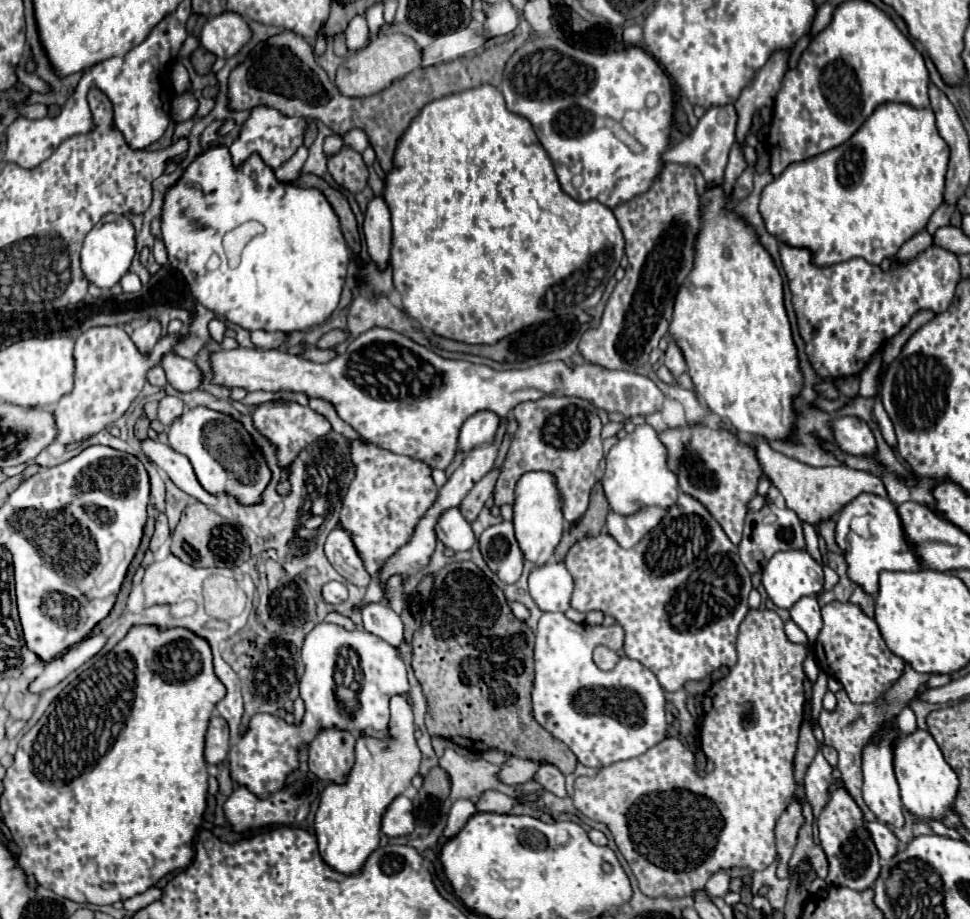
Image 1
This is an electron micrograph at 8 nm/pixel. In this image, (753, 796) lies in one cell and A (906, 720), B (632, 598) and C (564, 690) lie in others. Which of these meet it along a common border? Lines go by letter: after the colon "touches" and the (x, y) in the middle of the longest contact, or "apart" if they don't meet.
A: apart
B: touches (736, 639)
C: touches (633, 757)

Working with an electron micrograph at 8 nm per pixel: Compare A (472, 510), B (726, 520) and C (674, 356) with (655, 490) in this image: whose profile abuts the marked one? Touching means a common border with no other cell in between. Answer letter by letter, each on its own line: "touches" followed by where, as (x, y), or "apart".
A: apart
B: touches (666, 462)
C: apart

